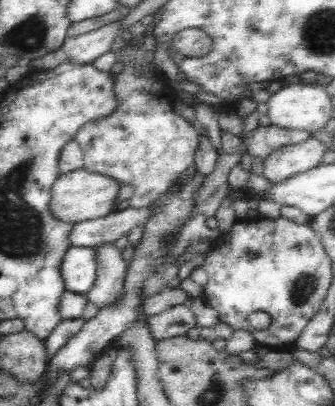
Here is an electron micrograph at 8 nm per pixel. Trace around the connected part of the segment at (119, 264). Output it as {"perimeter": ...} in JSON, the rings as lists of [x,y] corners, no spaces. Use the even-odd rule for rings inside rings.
{"perimeter":[[[113,243],[95,248],[95,256],[97,256],[97,279],[86,296],[99,310],[115,307],[115,303],[119,303],[124,297],[127,264]]]}

